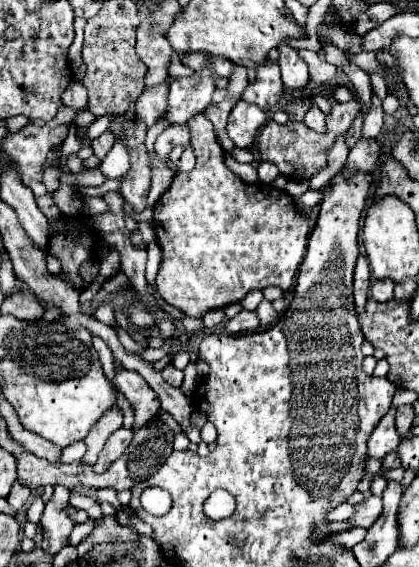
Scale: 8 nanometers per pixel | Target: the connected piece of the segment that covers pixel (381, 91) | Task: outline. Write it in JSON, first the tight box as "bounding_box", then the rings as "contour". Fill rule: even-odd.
{"bounding_box":[370,74,388,101],"contour":[[[371,74],[370,79],[373,94],[382,101],[388,94],[384,78],[379,74]]]}

